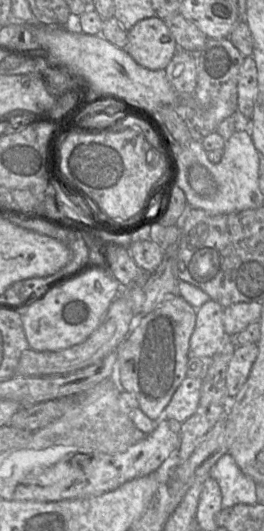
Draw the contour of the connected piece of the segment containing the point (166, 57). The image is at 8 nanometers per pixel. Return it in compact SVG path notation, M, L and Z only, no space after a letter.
M157 16L139 21L127 32L128 42L124 50L126 50L137 64L149 70L164 71L178 51L176 41L164 20Z

